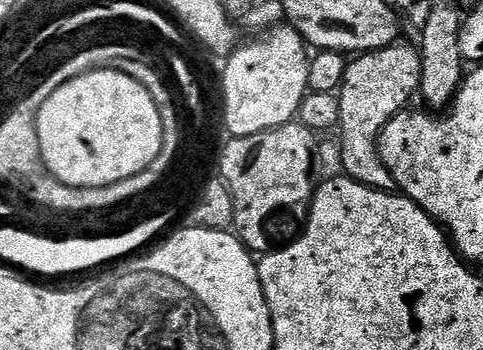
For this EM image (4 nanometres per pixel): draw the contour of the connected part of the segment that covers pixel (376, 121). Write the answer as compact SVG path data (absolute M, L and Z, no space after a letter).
M398 41L391 47L378 51L367 51L358 54L345 68L345 76L341 82L341 90L337 95L340 109L339 136L341 135L341 167L348 178L359 181L359 185L367 185L380 191L397 191L395 177L383 165L379 150L379 136L382 129L397 115L406 110L409 103L421 90L421 53L416 46L404 47Z

